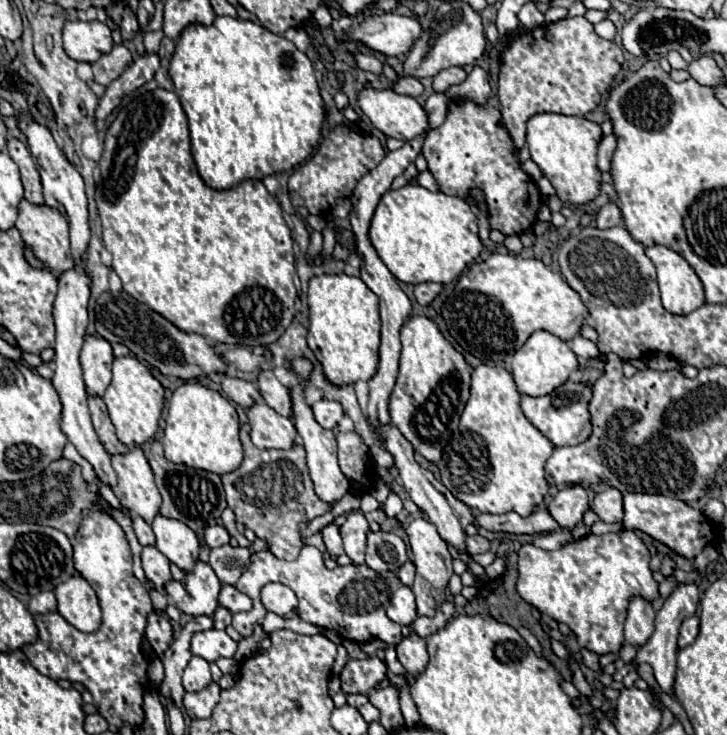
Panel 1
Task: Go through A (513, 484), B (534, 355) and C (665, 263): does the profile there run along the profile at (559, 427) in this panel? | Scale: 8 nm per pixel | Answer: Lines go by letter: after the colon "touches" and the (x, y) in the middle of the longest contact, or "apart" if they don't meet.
A: touches (532, 423)
B: touches (547, 393)
C: apart

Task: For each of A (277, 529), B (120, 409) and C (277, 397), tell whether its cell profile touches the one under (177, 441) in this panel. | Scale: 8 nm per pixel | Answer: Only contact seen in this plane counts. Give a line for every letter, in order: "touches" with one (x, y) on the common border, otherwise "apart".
A: touches (243, 453)
B: touches (162, 417)
C: apart

